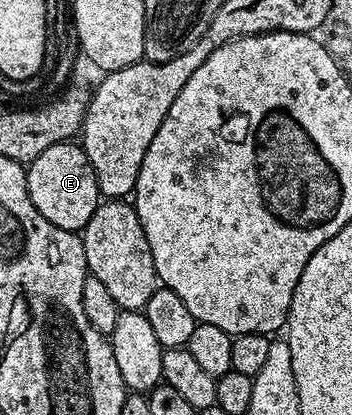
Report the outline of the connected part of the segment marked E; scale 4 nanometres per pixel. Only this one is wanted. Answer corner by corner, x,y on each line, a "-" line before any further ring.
73,141
56,143
43,149
43,153
39,153
39,157
28,164
25,176
35,209
39,209
39,213
43,213
51,225
59,225
59,229
80,232
87,221
91,221
102,198
95,181
95,169
91,169
91,161
87,161
84,147

